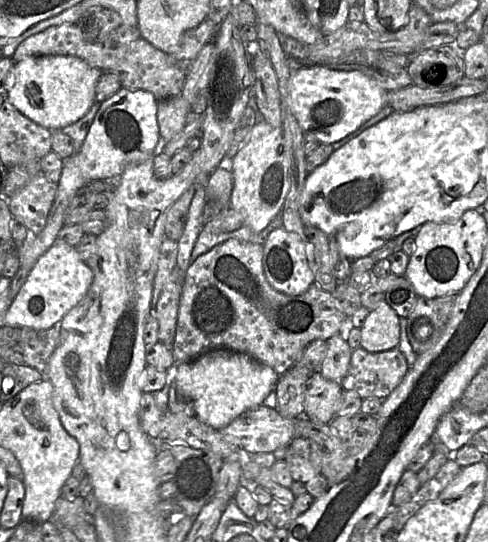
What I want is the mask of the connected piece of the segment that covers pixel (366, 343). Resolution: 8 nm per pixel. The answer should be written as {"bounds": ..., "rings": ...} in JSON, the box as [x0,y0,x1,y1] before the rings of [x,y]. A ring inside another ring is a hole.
{"bounds":[360,300,400,352],"rings":[[[384,300],[369,311],[361,330],[360,346],[369,352],[397,348],[400,342],[400,317]]]}

